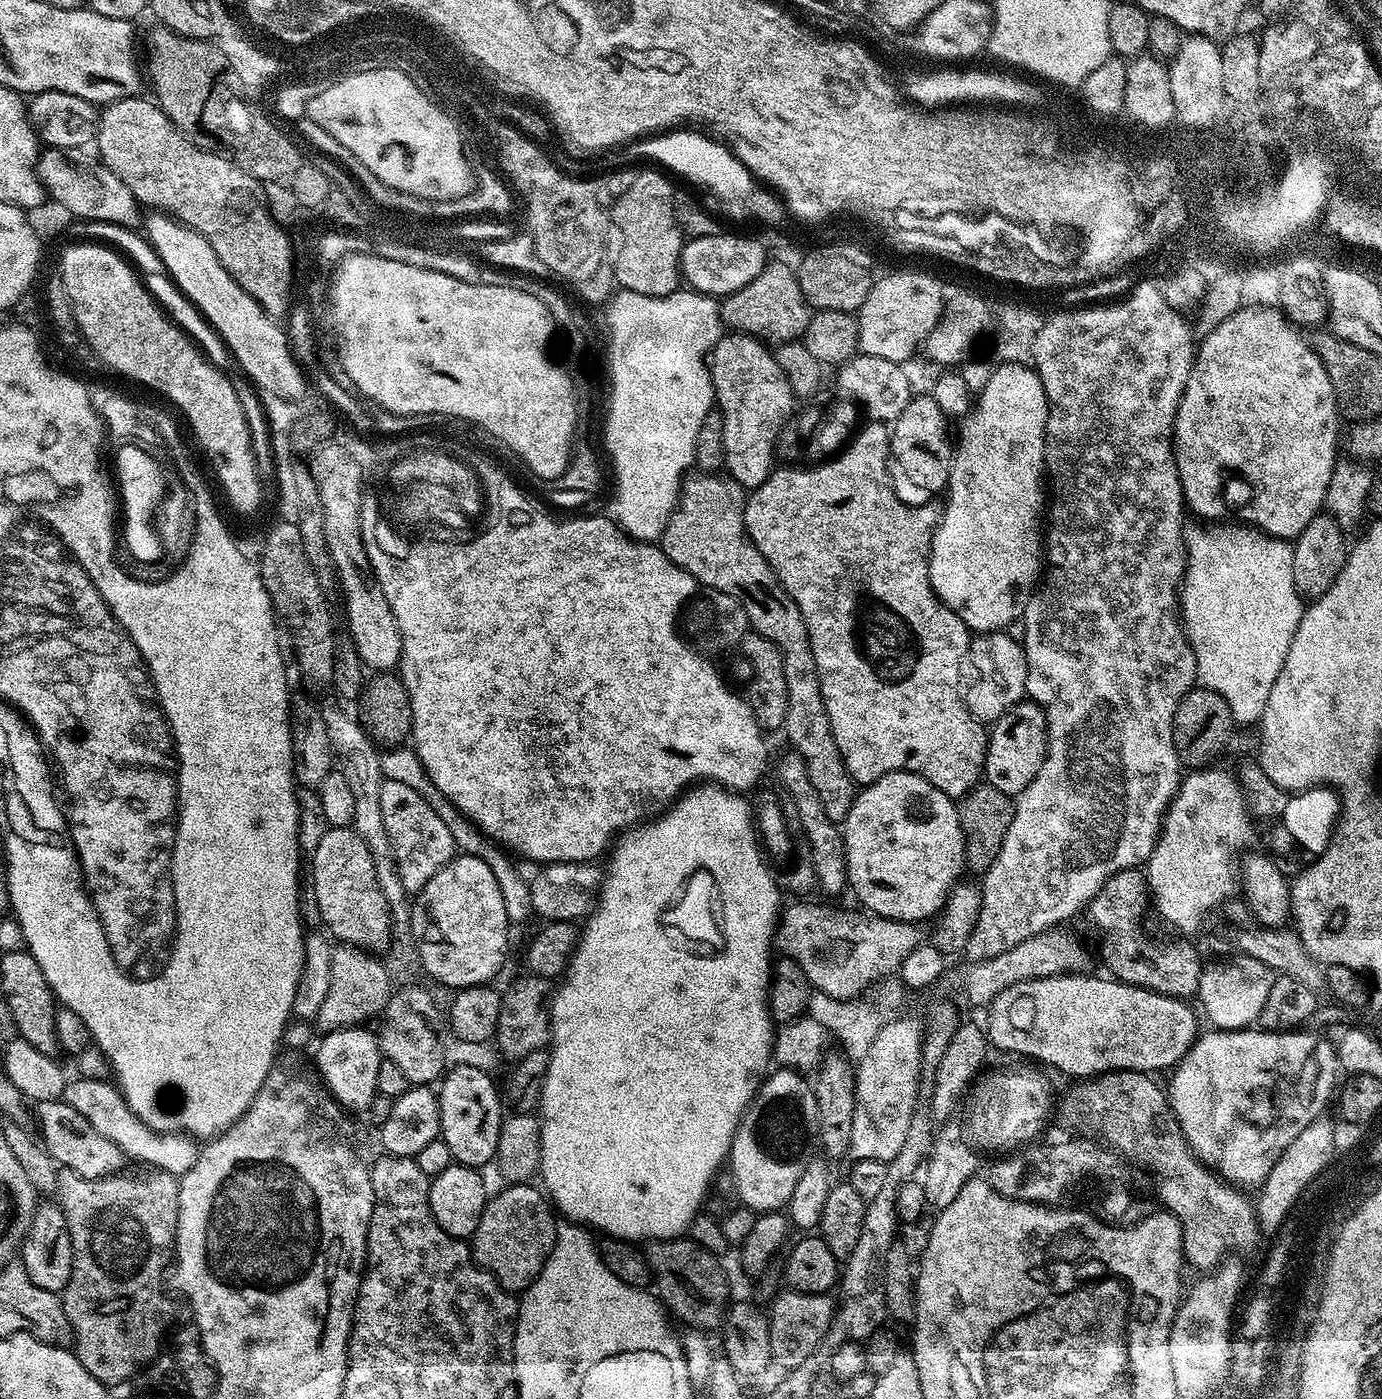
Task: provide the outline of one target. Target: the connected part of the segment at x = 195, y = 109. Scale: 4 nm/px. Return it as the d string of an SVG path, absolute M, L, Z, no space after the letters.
M163 26L155 27L142 36L142 52L148 55L146 80L152 83L151 95L155 103L172 119L172 125L188 137L196 129L196 116L200 116L200 104L208 92L208 80L212 80L212 72L220 68L220 56L216 56L216 51L221 45L212 40L179 36Z

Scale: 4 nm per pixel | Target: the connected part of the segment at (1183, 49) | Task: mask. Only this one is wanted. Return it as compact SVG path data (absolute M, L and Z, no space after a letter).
M1190 34L1181 39L1181 44L1177 52L1170 60L1168 72L1170 74L1170 90L1174 99L1176 117L1179 123L1182 122L1184 125L1186 125L1186 128L1189 128L1192 130L1199 130L1201 128L1213 125L1214 122L1216 122L1216 120L1218 120L1221 117L1221 114L1223 113L1223 110L1225 109L1226 97L1223 92L1223 86L1222 86L1222 60L1221 60L1220 51L1221 51L1221 47L1215 41L1207 39L1205 36L1194 36Z

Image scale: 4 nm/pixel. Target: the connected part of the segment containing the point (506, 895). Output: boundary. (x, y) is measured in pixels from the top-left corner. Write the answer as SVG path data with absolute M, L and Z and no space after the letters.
M397 746L385 751L380 757L380 766L384 780L405 783L412 790L418 790L418 794L422 794L422 798L426 798L426 802L430 802L430 806L434 806L434 810L440 815L442 822L446 822L446 827L450 829L450 834L461 853L482 858L482 862L486 862L486 866L490 866L490 870L494 870L498 890L502 890L502 902L506 905L506 914L513 925L520 924L527 916L531 917L533 915L529 881L527 879L523 880L520 877L519 870L503 856L505 853L499 847L490 843L485 835L479 829L476 829L472 822L434 787L428 772L411 747Z

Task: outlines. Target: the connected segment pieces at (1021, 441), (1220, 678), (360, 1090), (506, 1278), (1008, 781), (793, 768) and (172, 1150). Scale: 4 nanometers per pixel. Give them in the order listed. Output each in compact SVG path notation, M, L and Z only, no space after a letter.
M1001 363L996 373L989 378L984 384L984 389L978 392L975 397L974 403L972 405L971 412L967 416L963 417L962 424L964 424L964 429L960 432L960 444L955 445L954 455L952 457L952 470L948 473L948 486L946 489L946 497L948 496L948 505L945 506L944 512L939 513L938 523L936 525L936 531L932 534L932 556L928 560L928 577L932 583L932 589L936 592L936 596L940 601L944 603L950 610L954 610L954 614L958 614L958 618L962 618L965 625L969 627L971 631L974 632L985 632L985 631L999 631L1009 627L1008 624L1012 623L1014 620L1019 621L1021 619L1022 613L1024 611L1024 606L1028 602L1028 597L1032 595L1034 589L1037 587L1038 581L1042 576L1042 516L1040 520L1040 511L1045 511L1046 508L1046 469L1044 466L1044 439L1046 438L1046 422L1048 421L1048 399L1044 393L1044 387L1040 381L1040 375L1037 374L1035 367L1025 366L1024 364L1011 364L1011 363Z
M1196 522L1193 528L1184 529L1184 546L1186 571L1180 586L1180 614L1194 650L1197 681L1226 698L1237 725L1255 725L1264 713L1270 690L1274 690L1306 607L1295 589L1293 545L1239 522L1216 522L1211 526Z
M365 1027L340 1028L325 1033L314 1060L321 1080L327 1085L329 1092L347 1109L367 1109L368 1104L377 1095L378 1066L382 1059L377 1035L366 1031Z
M509 1183L497 1196L495 1193L485 1204L476 1234L470 1240L476 1263L488 1269L504 1291L513 1294L523 1293L536 1281L556 1245L558 1220L553 1205L539 1187L532 1187L531 1183Z
M1021 702L1013 706L1009 712L1005 712L999 720L991 725L988 732L988 749L984 759L983 779L993 788L1002 790L1010 797L1017 797L1026 790L1028 783L1038 774L1048 750L1048 723L1044 717L1044 711L1038 704Z
M788 750L788 753L780 760L775 775L786 784L798 806L799 817L802 818L802 827L806 838L810 842L810 850L813 851L814 874L819 891L824 891L828 896L836 896L840 891L848 888L848 867L846 866L846 854L844 853L844 837L841 829L822 810L822 802L818 802L818 794L810 778L806 774L806 766L802 762L800 753Z
M73 1079L65 1087L62 1099L82 1118L86 1120L98 1132L114 1146L123 1150L125 1157L129 1161L141 1160L144 1164L149 1164L149 1169L158 1172L168 1172L177 1178L184 1176L196 1161L198 1155L198 1144L193 1137L180 1132L155 1132L149 1124L142 1123L132 1111L129 1110L128 1104L125 1103L124 1097L120 1095L119 1087L108 1080L82 1080Z

